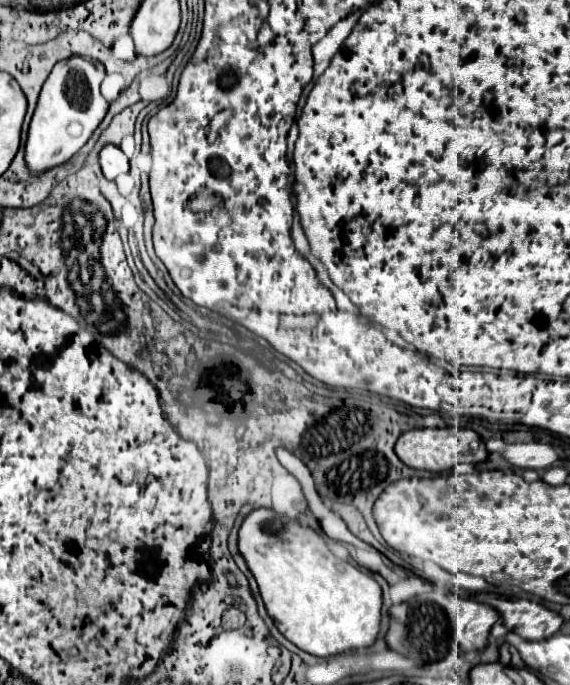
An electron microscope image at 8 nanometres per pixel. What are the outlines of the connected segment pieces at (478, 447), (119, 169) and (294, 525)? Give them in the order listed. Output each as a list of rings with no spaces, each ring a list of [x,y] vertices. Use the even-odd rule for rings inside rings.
[[[415,428],[403,432],[395,444],[395,454],[401,462],[415,470],[429,470],[429,472],[445,472],[455,468],[461,462],[483,462],[489,452],[485,442],[469,428]]]
[[[109,144],[101,150],[99,154],[99,162],[103,168],[103,174],[107,180],[115,180],[119,174],[127,174],[129,172],[129,160],[127,156],[121,152],[121,148]]]
[[[259,508],[245,518],[239,530],[239,550],[259,584],[269,616],[279,632],[297,648],[313,656],[331,658],[351,650],[371,648],[375,644],[381,630],[381,586],[351,562],[335,558],[311,528],[305,528],[295,520],[285,522],[277,518],[273,510]]]

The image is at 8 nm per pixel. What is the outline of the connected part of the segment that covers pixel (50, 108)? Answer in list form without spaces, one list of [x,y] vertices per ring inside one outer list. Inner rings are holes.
[[[71,56],[53,68],[47,82],[43,84],[33,120],[29,124],[25,164],[31,174],[45,174],[55,166],[65,164],[87,144],[109,108],[107,100],[99,92],[103,76],[103,64],[91,62],[85,56]]]

